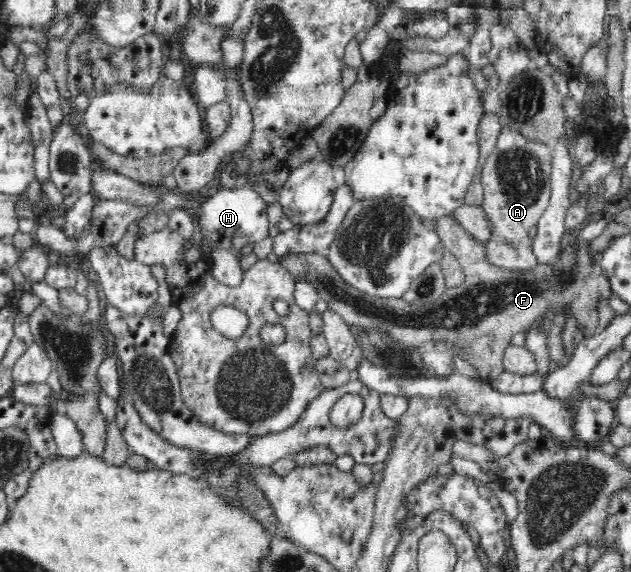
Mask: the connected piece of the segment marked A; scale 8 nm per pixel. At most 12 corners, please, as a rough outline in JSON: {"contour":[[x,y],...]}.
{"contour":[[503,127],[483,164],[487,243],[537,262],[528,234],[552,200],[552,147]]}

